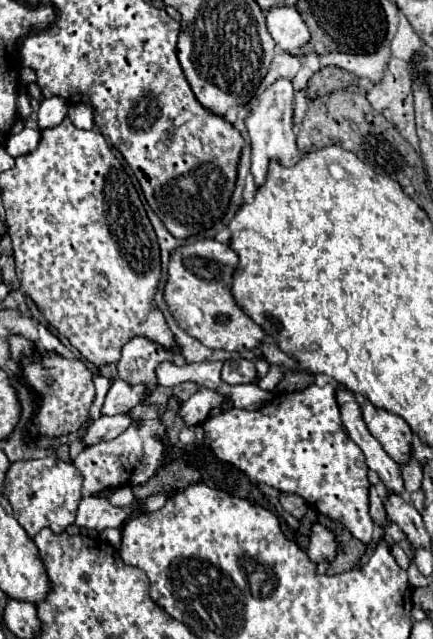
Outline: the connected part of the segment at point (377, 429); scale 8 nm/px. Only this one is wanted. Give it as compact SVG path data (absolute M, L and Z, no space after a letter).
M372 403L362 405L362 417L370 429L370 433L382 443L386 453L396 463L406 463L410 457L410 441L412 441L412 429L408 423L380 407L374 407Z

